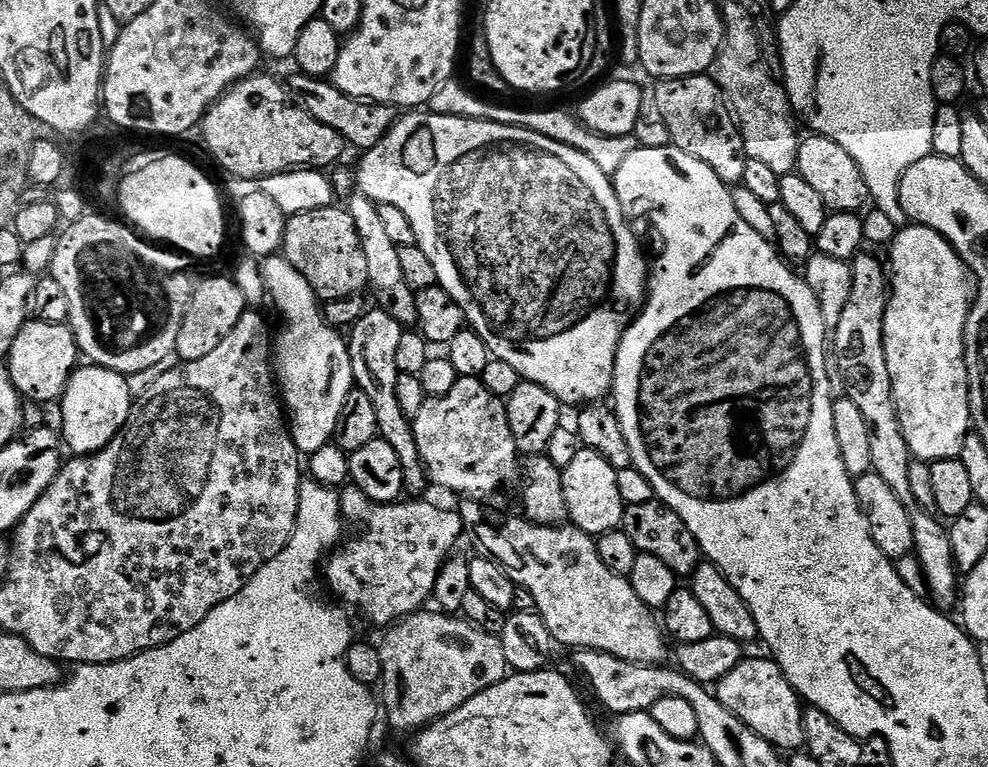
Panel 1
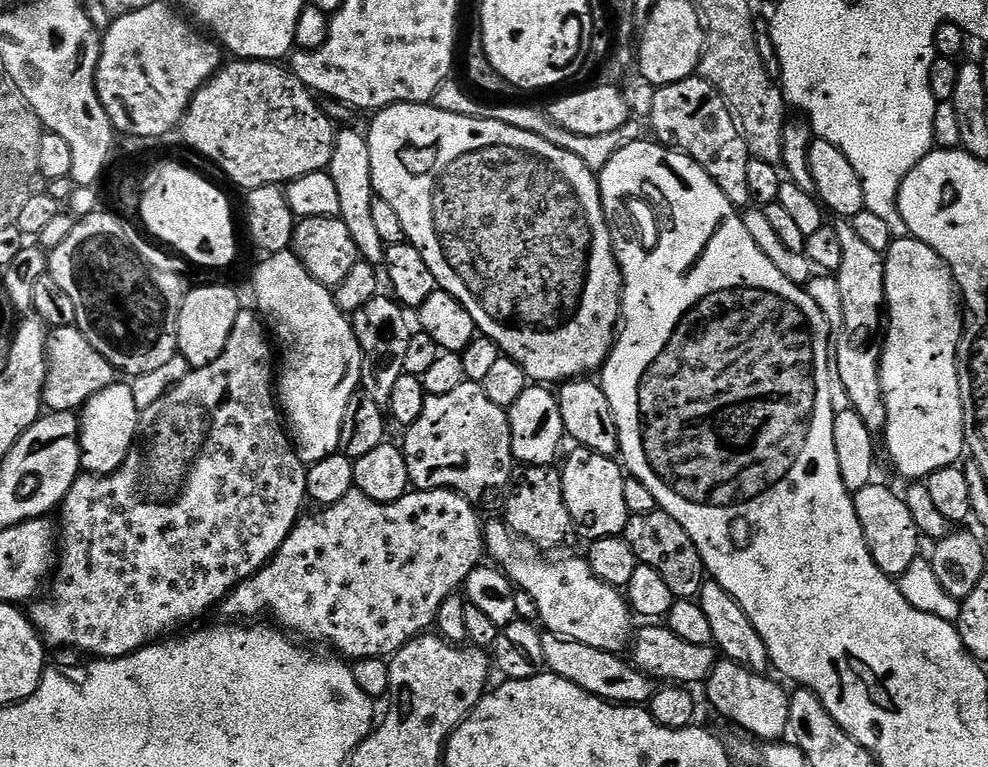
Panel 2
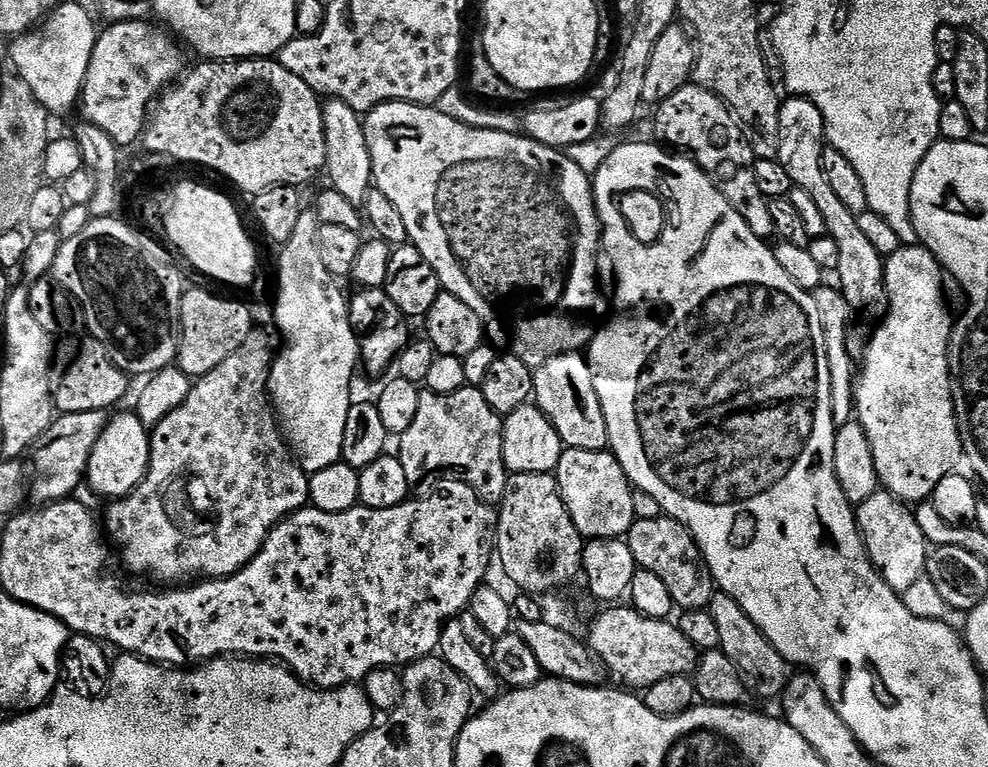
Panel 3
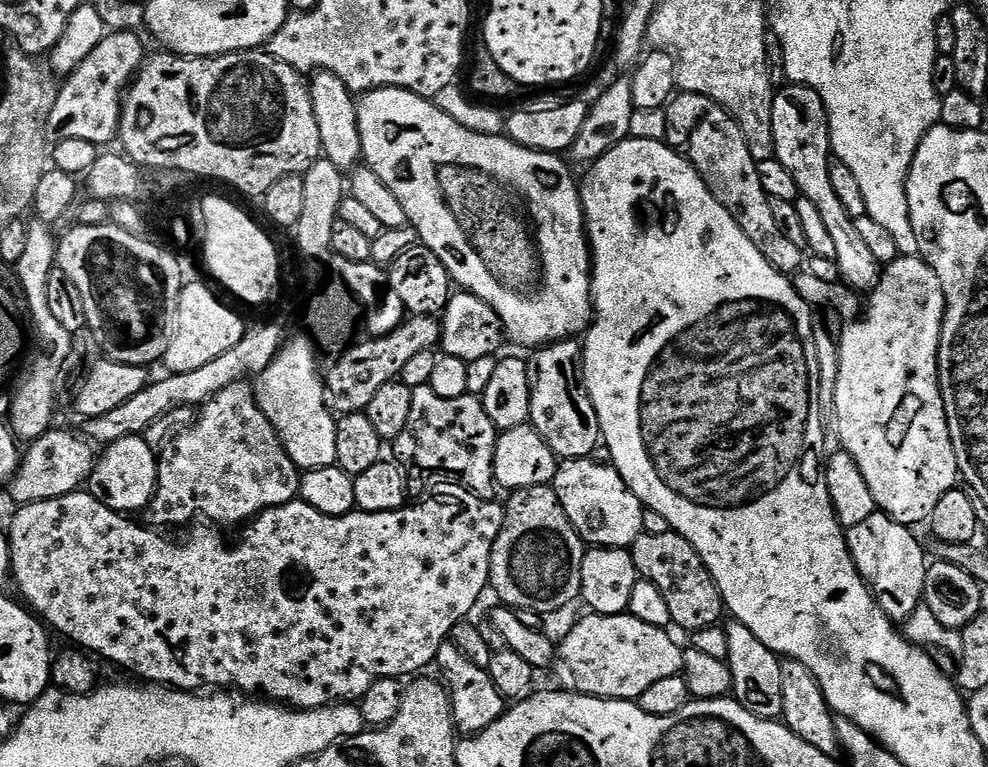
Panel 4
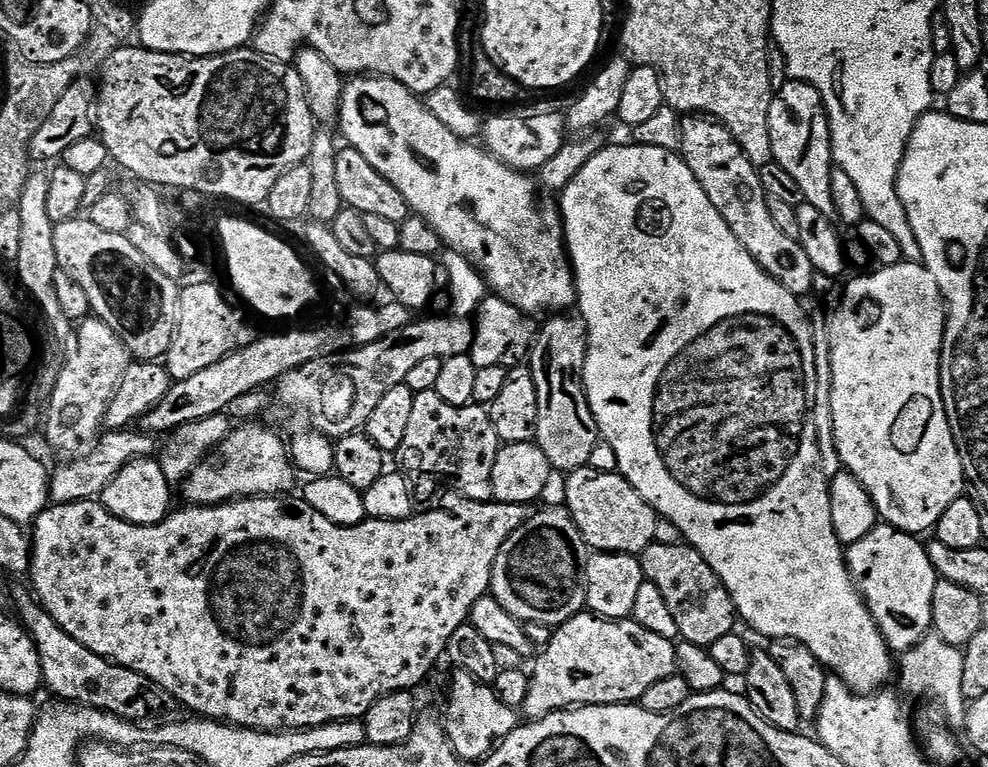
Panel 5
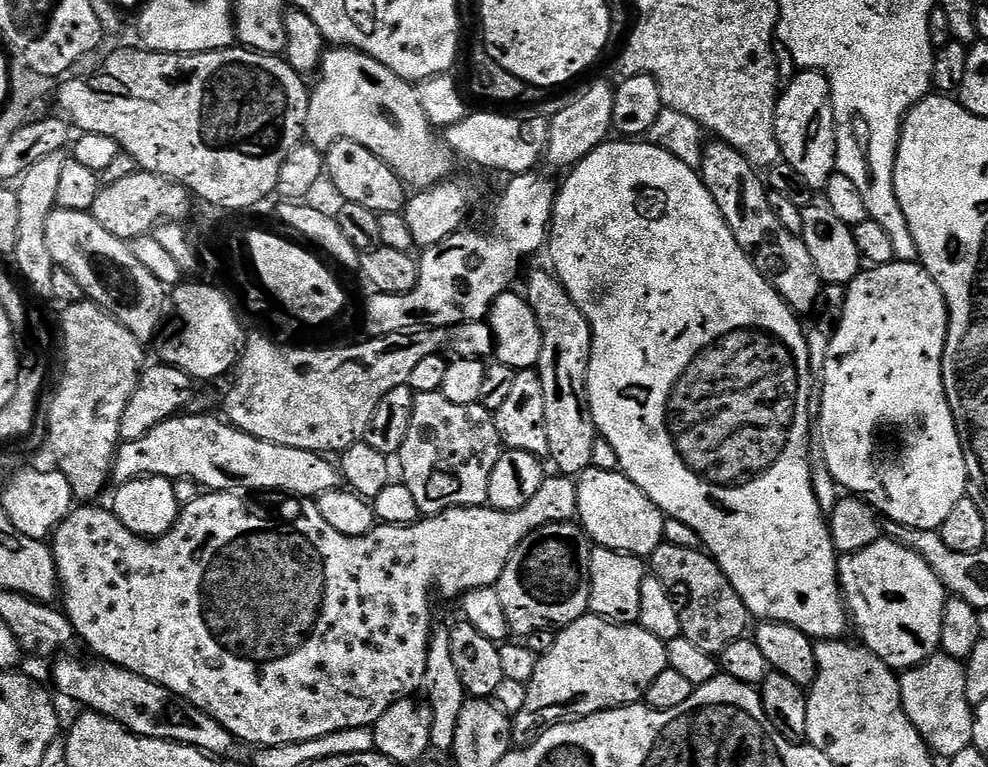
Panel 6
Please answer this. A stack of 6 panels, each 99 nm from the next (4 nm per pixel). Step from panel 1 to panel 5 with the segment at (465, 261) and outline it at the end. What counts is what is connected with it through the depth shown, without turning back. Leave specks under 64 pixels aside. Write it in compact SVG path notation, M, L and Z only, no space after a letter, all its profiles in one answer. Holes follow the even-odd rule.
M368 76L367 78L356 78L353 80L356 80L353 84L352 81L345 83L338 117L338 124L344 127L344 132L348 135L347 143L351 147L356 148L358 154L366 157L366 162L370 162L370 166L374 166L374 170L378 170L378 174L382 174L382 178L386 178L386 182L398 186L402 198L406 198L409 209L415 215L422 217L440 235L441 245L460 256L465 256L471 264L475 264L482 273L487 287L495 295L511 297L525 313L533 314L532 312L538 311L539 308L552 308L548 310L571 309L568 307L571 304L573 307L577 303L578 295L574 283L573 266L570 263L570 255L566 247L562 217L555 207L553 209L540 208L540 200L536 197L537 181L529 173L523 172L518 168L512 168L509 164L503 164L497 156L485 150L479 143L464 140L460 136L454 135L446 126L442 126L442 122L438 122L438 118L434 118L434 114L428 108L427 103L417 93L410 91L409 88L402 86L396 80L389 80L386 76Z

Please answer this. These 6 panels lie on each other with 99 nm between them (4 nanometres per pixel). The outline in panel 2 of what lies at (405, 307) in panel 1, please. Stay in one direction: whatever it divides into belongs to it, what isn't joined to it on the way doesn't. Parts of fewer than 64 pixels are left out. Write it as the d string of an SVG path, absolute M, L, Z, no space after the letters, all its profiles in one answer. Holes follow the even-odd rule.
M341 127L336 133L334 154L326 171L330 174L330 178L334 178L334 186L338 189L339 219L346 222L346 230L350 230L356 249L367 263L373 266L383 265L386 260L386 246L382 238L378 238L378 230L374 223L372 203L378 197L370 174L370 146L367 135L363 131L355 132L352 128Z

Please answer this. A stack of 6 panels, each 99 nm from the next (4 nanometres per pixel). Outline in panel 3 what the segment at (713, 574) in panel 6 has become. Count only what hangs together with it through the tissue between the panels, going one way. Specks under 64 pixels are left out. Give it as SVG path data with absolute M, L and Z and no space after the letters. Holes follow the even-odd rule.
M663 514L658 518L637 519L630 526L626 539L630 554L634 554L636 559L637 569L655 574L666 585L666 590L670 590L670 598L677 609L684 612L702 612L707 609L718 585L685 524Z

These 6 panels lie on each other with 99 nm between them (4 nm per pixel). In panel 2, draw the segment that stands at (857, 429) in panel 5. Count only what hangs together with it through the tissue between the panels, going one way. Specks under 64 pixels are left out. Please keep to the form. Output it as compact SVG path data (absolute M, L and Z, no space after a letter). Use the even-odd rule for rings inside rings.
M911 238L893 239L888 251L883 253L884 258L884 278L885 281L892 282L897 280L900 284L924 284L928 280L928 276L933 282L929 288L900 288L896 292L896 297L889 299L886 304L886 335L882 340L882 351L880 353L880 381L882 382L882 394L884 395L884 406L886 408L886 422L884 423L884 431L882 439L888 447L888 456L892 459L892 464L905 476L905 481L920 482L930 474L934 474L934 470L942 470L943 468L951 468L957 463L956 460L960 455L965 455L966 445L964 443L964 411L962 410L962 398L960 397L960 379L958 378L958 366L956 365L956 351L960 345L960 335L964 333L964 312L962 311L962 297L956 287L956 280L949 270L948 264L936 251L926 246L926 242L921 240L913 240Z

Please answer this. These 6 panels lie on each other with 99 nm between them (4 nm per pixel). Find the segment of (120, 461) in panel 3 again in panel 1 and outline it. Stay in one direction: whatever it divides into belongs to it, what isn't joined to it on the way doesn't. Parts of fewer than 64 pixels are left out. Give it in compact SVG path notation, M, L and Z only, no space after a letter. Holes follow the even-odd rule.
M99 366L87 367L77 367L72 373L58 404L60 420L64 423L62 440L67 451L68 448L72 451L73 457L91 456L94 452L101 452L123 430L134 403L122 373Z

